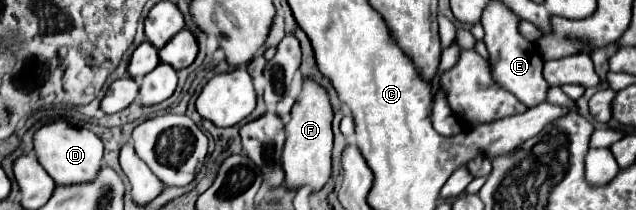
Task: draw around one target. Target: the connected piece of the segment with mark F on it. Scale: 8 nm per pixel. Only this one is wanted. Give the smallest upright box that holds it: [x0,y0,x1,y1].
[281,80,333,192]

